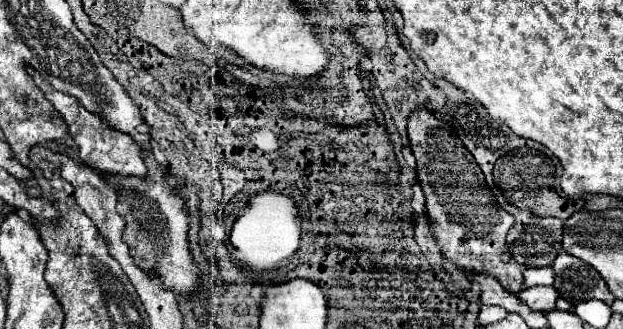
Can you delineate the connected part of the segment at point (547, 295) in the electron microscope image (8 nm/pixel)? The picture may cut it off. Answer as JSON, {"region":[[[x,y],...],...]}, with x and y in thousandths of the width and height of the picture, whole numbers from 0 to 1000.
{"region":[[[852,872],[843,878],[836,891],[836,909],[849,927],[852,945],[865,945],[865,951],[878,951],[891,933],[897,891],[888,872]]]}

